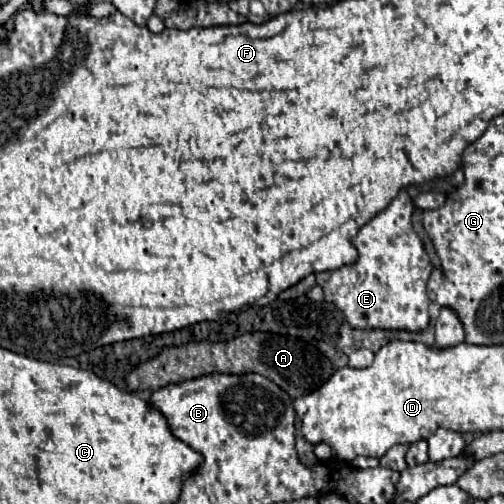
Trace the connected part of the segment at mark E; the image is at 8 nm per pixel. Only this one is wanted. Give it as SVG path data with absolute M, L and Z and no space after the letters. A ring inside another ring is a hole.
M402 189L396 199L372 217L354 237L354 245L360 253L356 263L338 271L316 273L316 283L322 285L326 301L334 303L352 327L408 331L422 331L428 327L430 299L426 295L426 281L432 273L432 265L420 237L412 229L412 211L414 203Z

